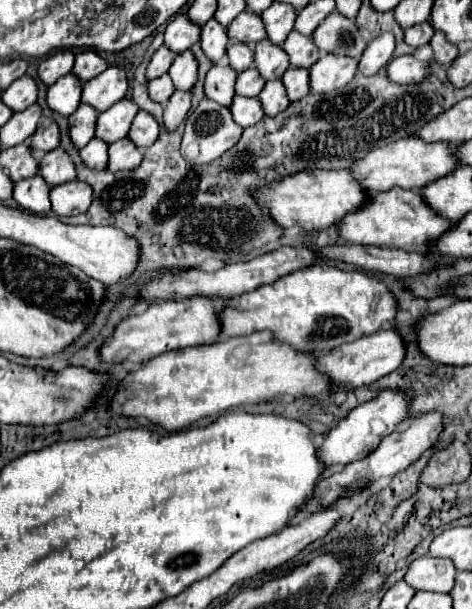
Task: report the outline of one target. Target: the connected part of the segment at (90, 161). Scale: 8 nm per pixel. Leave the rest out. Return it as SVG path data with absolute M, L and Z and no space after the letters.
M94 137L82 151L82 159L90 169L106 169L106 161L108 161L108 153L106 153L108 145L106 141L98 141L98 137Z

